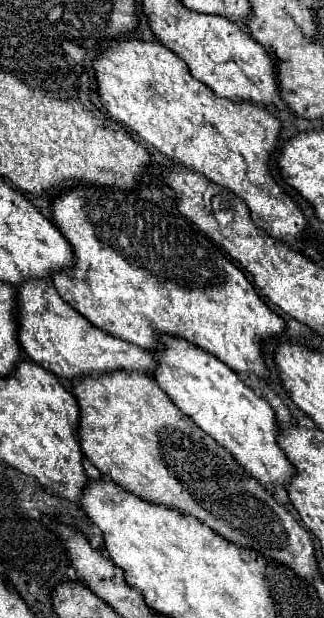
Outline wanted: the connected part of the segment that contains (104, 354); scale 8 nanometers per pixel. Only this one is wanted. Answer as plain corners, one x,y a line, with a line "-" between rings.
28,280
16,290
16,294
20,302
20,346
32,362
56,374
58,378
82,380
120,370
144,372
148,376
154,376
158,362
150,352
142,350
136,344
114,338
90,324
82,314
78,314
70,304
66,304
58,296
52,280

